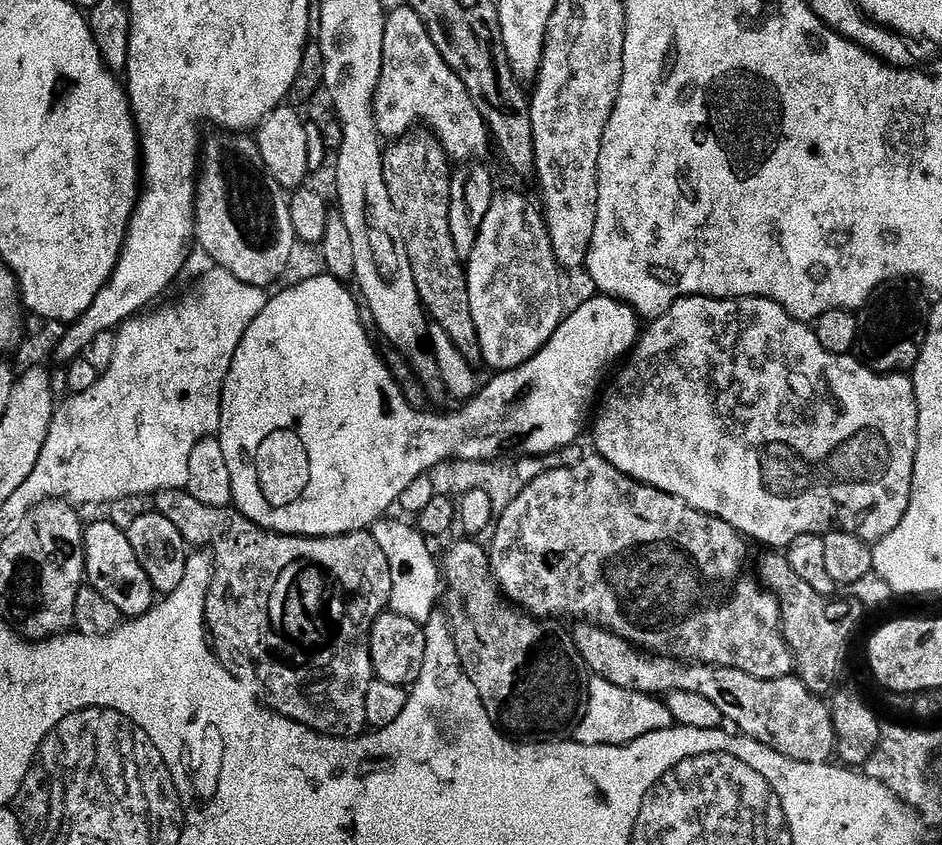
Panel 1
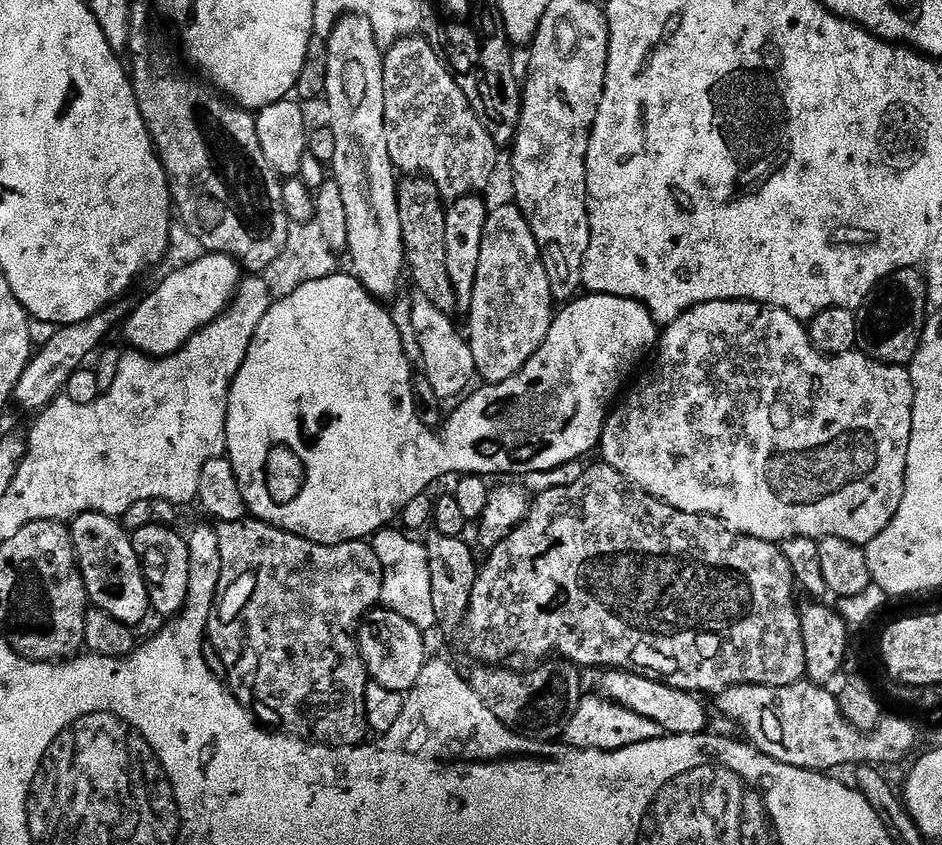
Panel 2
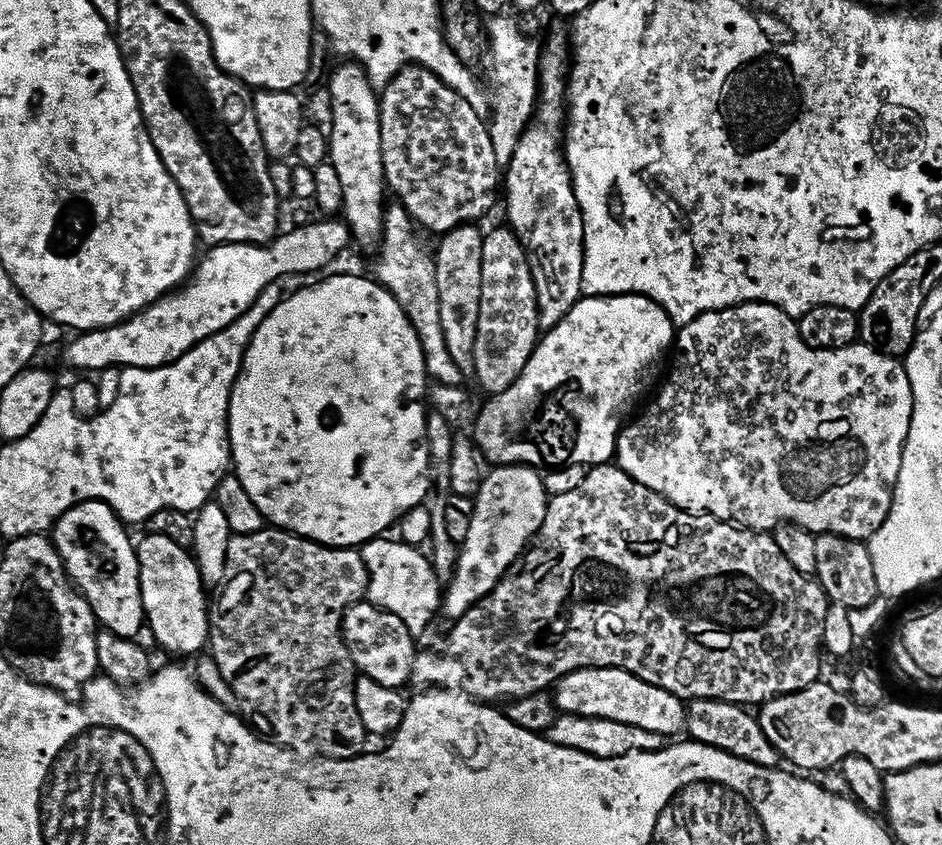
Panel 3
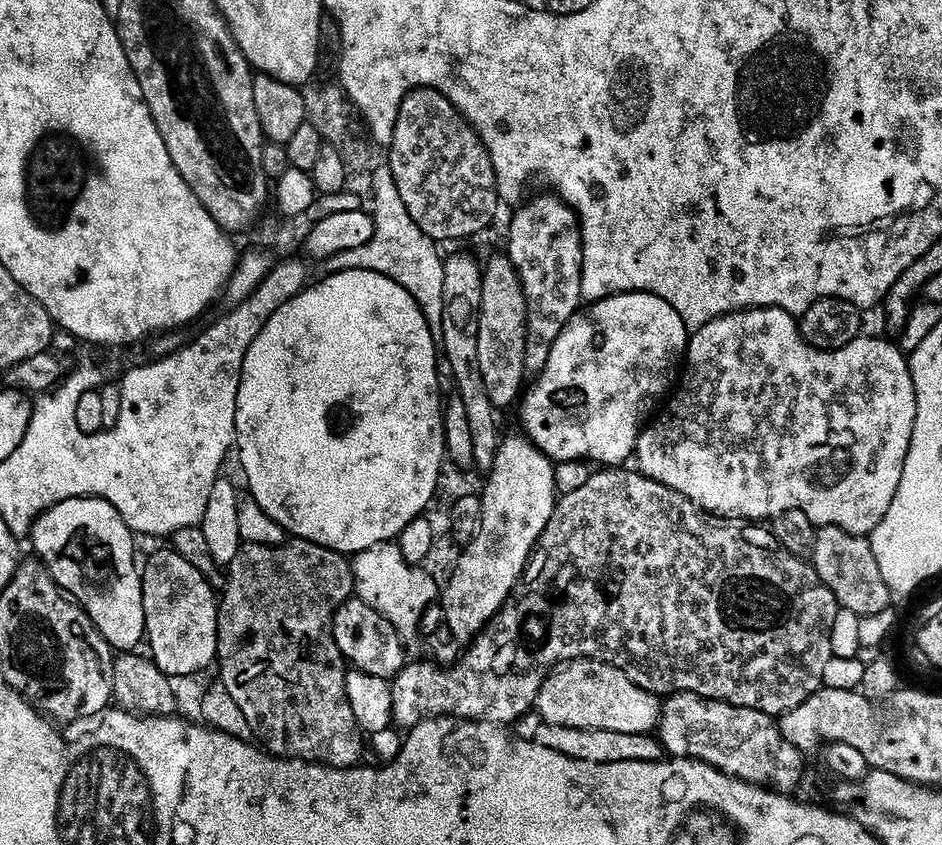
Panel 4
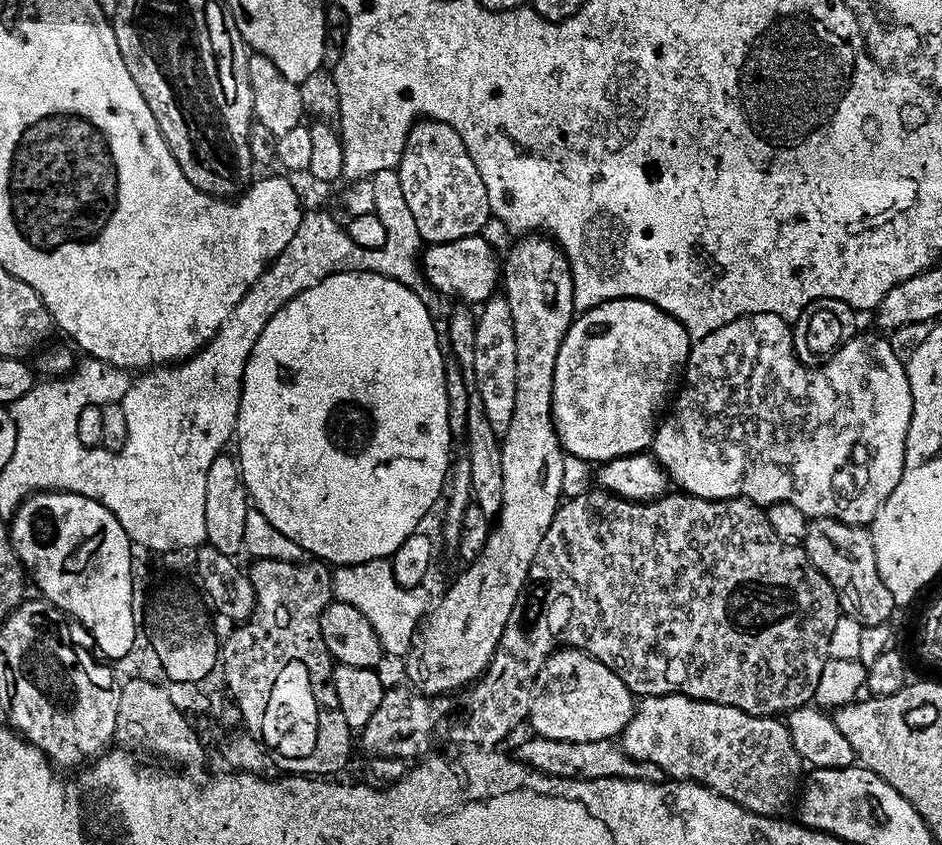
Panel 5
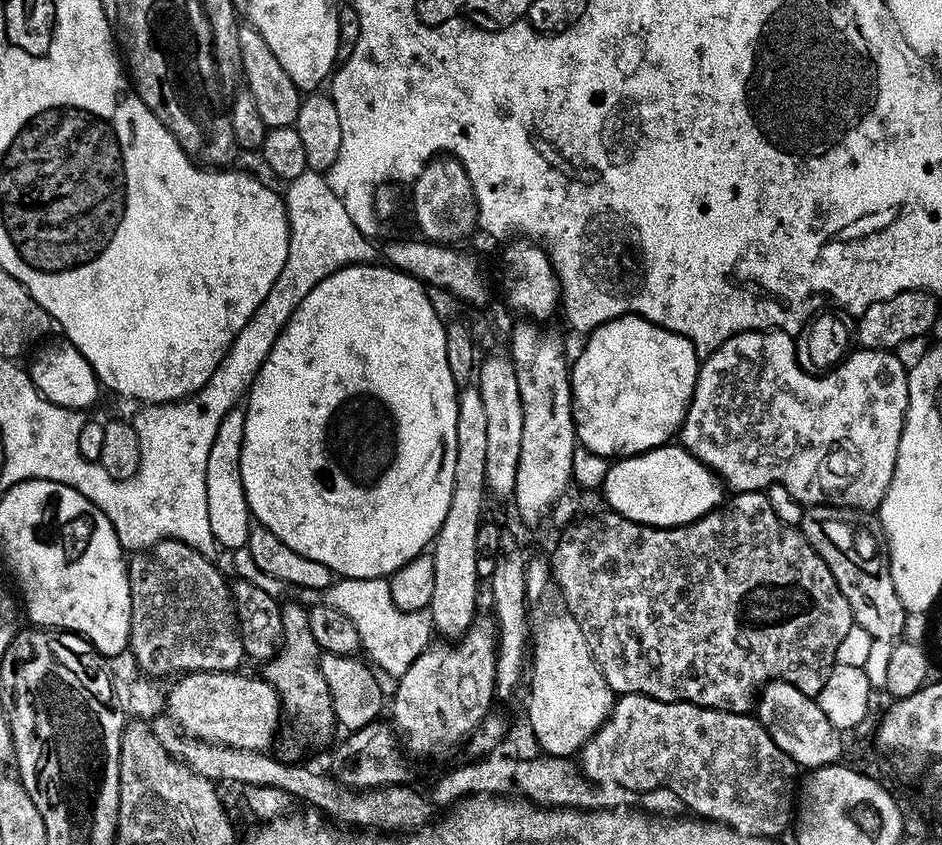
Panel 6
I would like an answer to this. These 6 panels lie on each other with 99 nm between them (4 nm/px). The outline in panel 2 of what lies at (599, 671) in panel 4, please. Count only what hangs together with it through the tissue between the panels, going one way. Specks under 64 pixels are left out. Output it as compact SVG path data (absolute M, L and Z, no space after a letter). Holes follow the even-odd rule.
M608 670L603 673L603 695L616 704L626 706L626 710L634 710L652 722L658 722L665 733L674 736L699 736L708 724L708 712L699 695L695 692L678 690L664 683L663 679L653 678L631 670Z

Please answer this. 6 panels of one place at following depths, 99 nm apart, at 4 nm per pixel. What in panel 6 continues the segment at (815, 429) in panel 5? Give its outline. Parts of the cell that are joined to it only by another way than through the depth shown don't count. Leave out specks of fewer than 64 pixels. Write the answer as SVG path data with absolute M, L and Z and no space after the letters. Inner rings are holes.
M741 330L729 335L727 339L715 349L709 360L705 359L700 365L700 377L696 379L696 389L692 395L692 402L688 411L684 413L684 422L678 431L679 443L696 460L700 460L713 474L725 485L732 487L733 493L737 492L764 492L780 484L800 504L833 504L836 508L861 508L864 512L875 513L880 503L886 498L890 482L894 478L894 470L898 462L898 450L904 433L904 423L908 417L908 389L909 369L896 356L888 352L880 352L879 347L868 346L864 352L853 351L851 355L840 361L835 368L823 373L813 374L804 371L796 361L796 341L784 330Z

